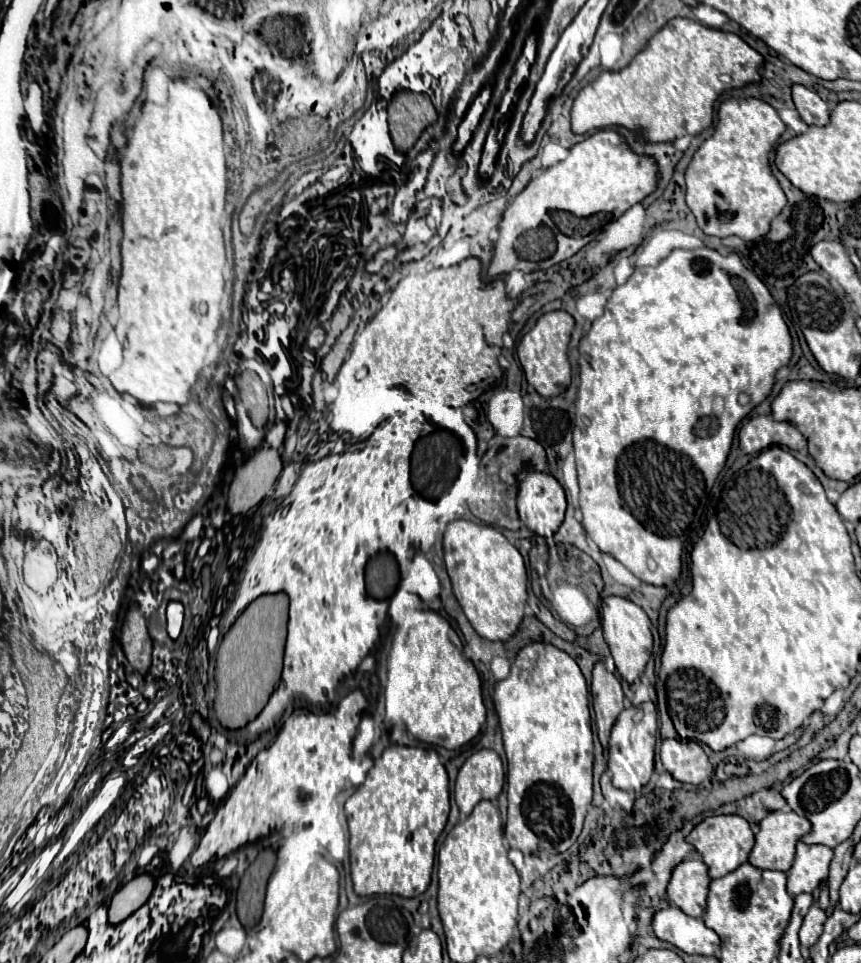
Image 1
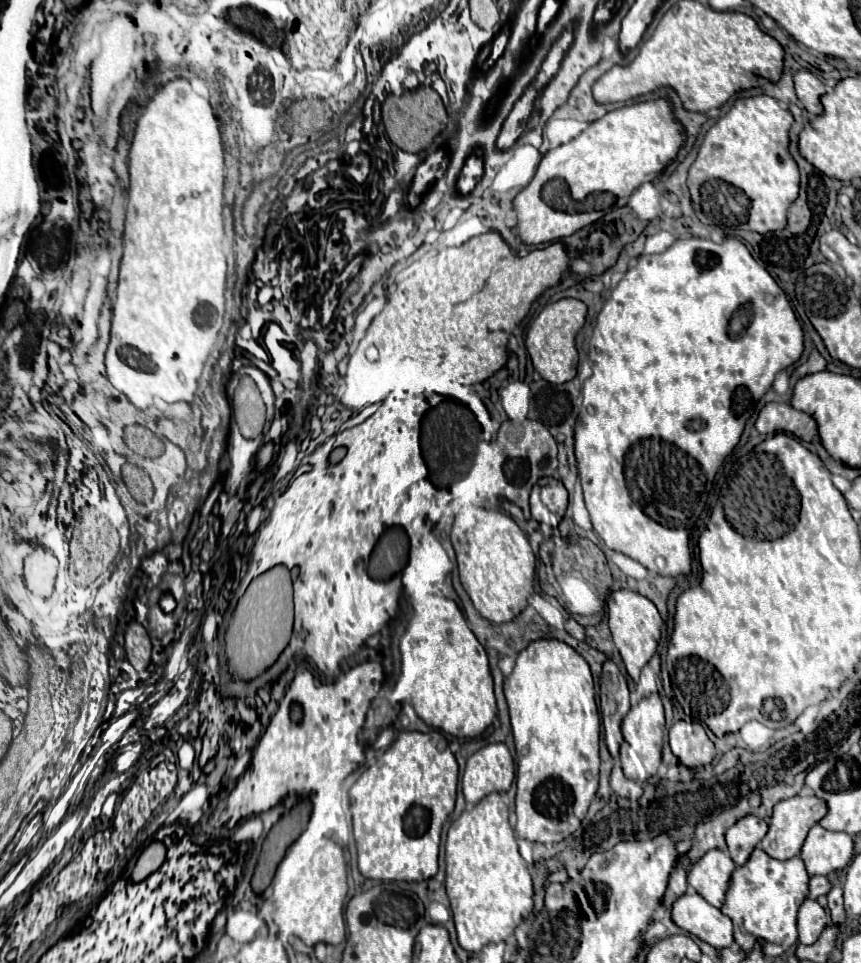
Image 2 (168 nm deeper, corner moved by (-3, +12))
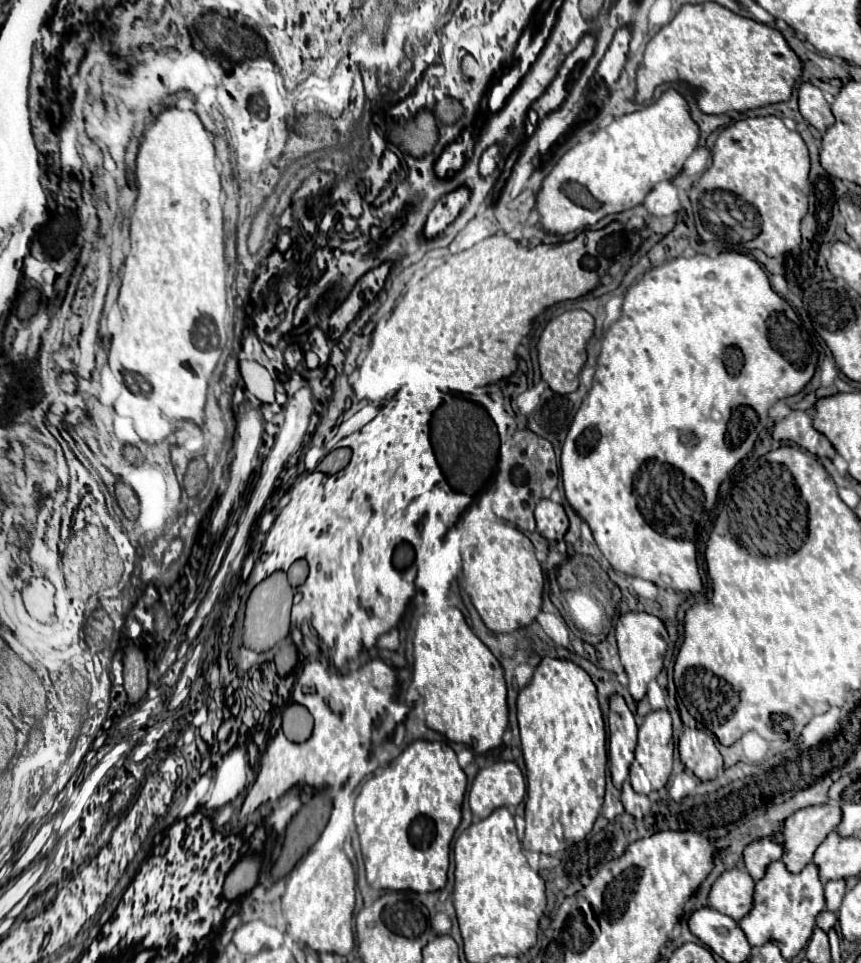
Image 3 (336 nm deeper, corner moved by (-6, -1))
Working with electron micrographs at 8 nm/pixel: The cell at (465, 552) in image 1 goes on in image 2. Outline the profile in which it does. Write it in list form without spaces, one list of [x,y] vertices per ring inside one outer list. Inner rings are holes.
[[[470,506],[456,516],[450,540],[456,552],[460,582],[474,602],[474,608],[494,624],[516,618],[532,594],[536,568],[534,552],[516,522],[502,512]]]

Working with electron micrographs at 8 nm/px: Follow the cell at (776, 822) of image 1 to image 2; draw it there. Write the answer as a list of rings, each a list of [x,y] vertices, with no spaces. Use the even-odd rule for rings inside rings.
[[[800,794],[800,796],[792,796],[792,798],[786,798],[786,800],[780,800],[776,806],[774,806],[774,812],[772,812],[772,818],[770,818],[770,828],[768,828],[768,834],[764,836],[764,840],[760,842],[762,850],[776,858],[776,860],[788,860],[788,858],[794,858],[800,854],[800,848],[804,844],[804,838],[808,834],[808,830],[820,820],[826,816],[826,804],[822,800],[818,800],[816,796],[806,796],[806,794]]]

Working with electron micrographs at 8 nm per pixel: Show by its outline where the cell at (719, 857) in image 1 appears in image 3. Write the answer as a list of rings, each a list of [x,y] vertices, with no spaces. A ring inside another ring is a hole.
[[[765,837],[765,839],[751,843],[745,849],[745,867],[747,867],[749,875],[755,881],[759,881],[765,875],[767,865],[773,861],[779,861],[781,855],[783,855],[783,845],[775,843],[771,837]]]

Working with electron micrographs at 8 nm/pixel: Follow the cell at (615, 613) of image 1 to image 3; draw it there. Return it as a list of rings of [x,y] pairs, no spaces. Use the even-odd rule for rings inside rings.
[[[625,613],[619,617],[617,625],[615,625],[615,637],[619,643],[619,657],[621,663],[625,667],[625,673],[629,677],[629,693],[635,701],[641,701],[645,691],[647,691],[647,683],[651,679],[655,679],[661,669],[663,669],[663,657],[667,651],[667,629],[661,623],[659,617],[649,615],[649,613]]]

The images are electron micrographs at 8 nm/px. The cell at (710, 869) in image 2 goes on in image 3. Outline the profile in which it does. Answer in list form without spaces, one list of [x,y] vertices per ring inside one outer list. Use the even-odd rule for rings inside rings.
[[[731,869],[725,871],[709,893],[709,905],[733,919],[743,919],[753,907],[753,891],[755,881],[747,871]]]

